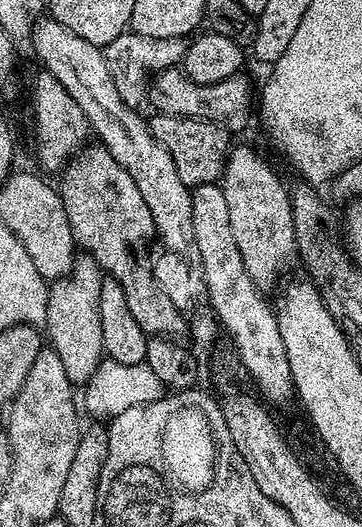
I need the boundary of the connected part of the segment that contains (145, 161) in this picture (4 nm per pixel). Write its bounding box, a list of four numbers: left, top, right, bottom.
[30,16,202,270]

